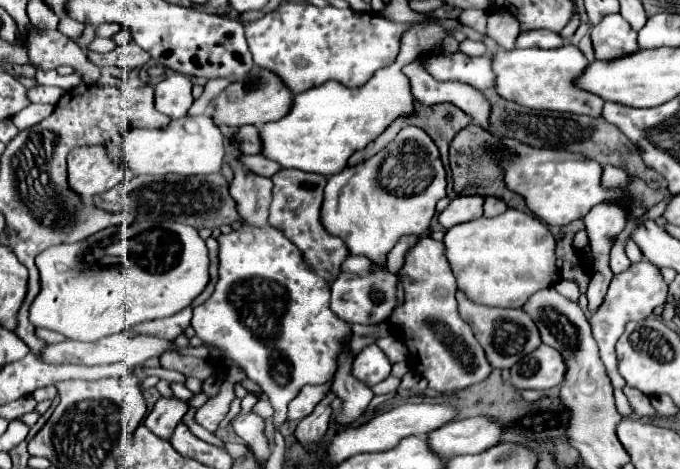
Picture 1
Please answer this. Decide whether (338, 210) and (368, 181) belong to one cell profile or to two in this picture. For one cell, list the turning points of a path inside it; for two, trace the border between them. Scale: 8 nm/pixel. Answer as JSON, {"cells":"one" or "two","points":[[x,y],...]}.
{"cells":"one","points":[[356,198]]}

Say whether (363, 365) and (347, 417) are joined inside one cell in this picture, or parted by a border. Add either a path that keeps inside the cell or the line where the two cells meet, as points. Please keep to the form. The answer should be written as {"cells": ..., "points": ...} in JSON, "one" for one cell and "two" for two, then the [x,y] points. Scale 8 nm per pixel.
{"cells":"two","points":[[353,358],[352,375],[355,377],[355,379],[362,380],[369,388],[372,388]]}

